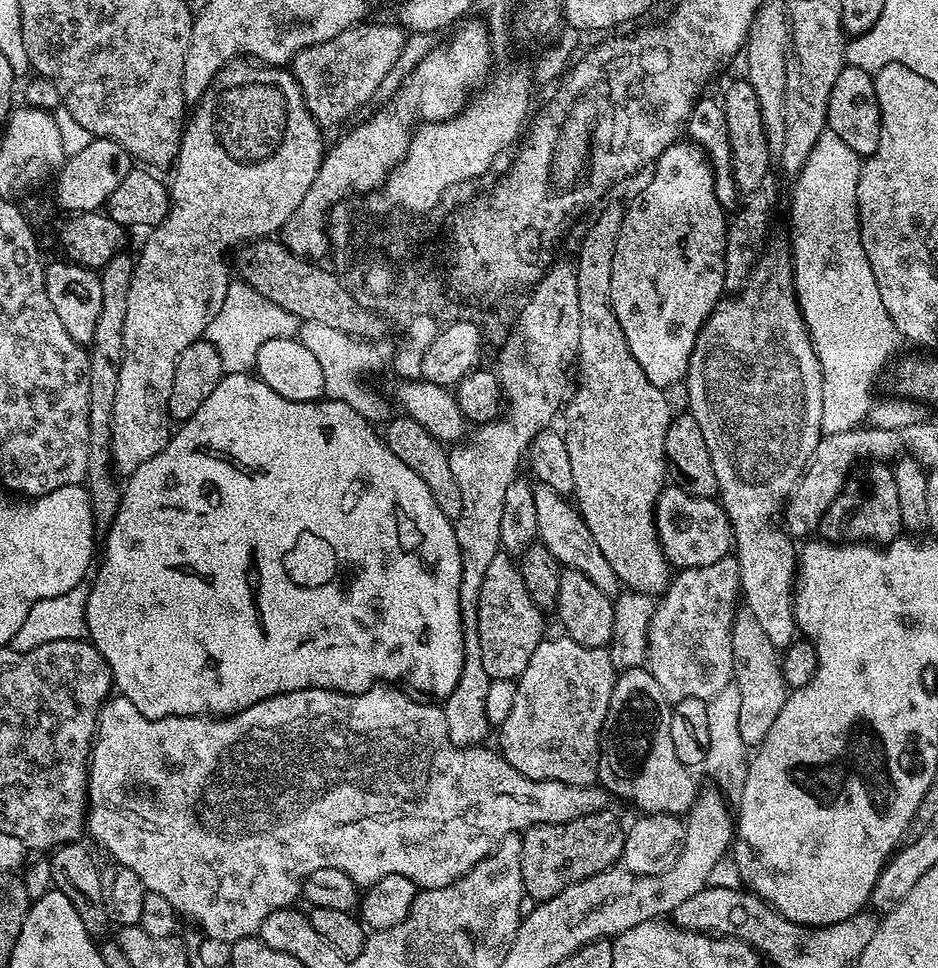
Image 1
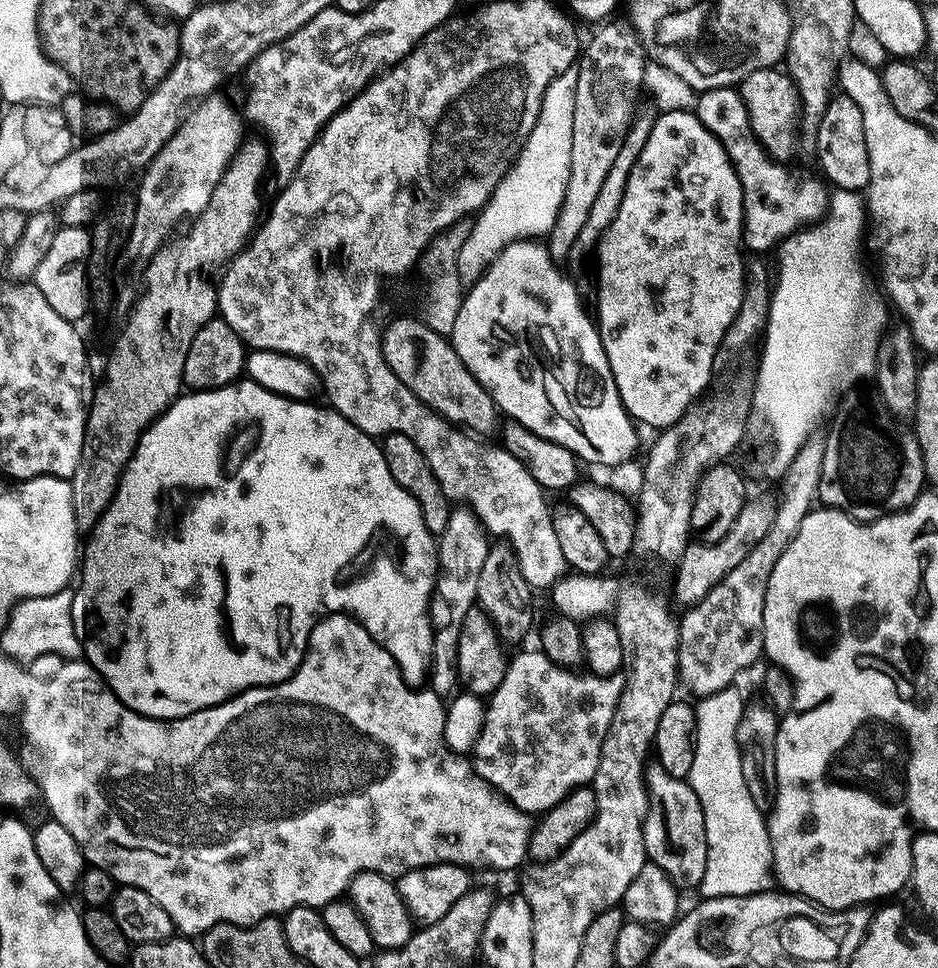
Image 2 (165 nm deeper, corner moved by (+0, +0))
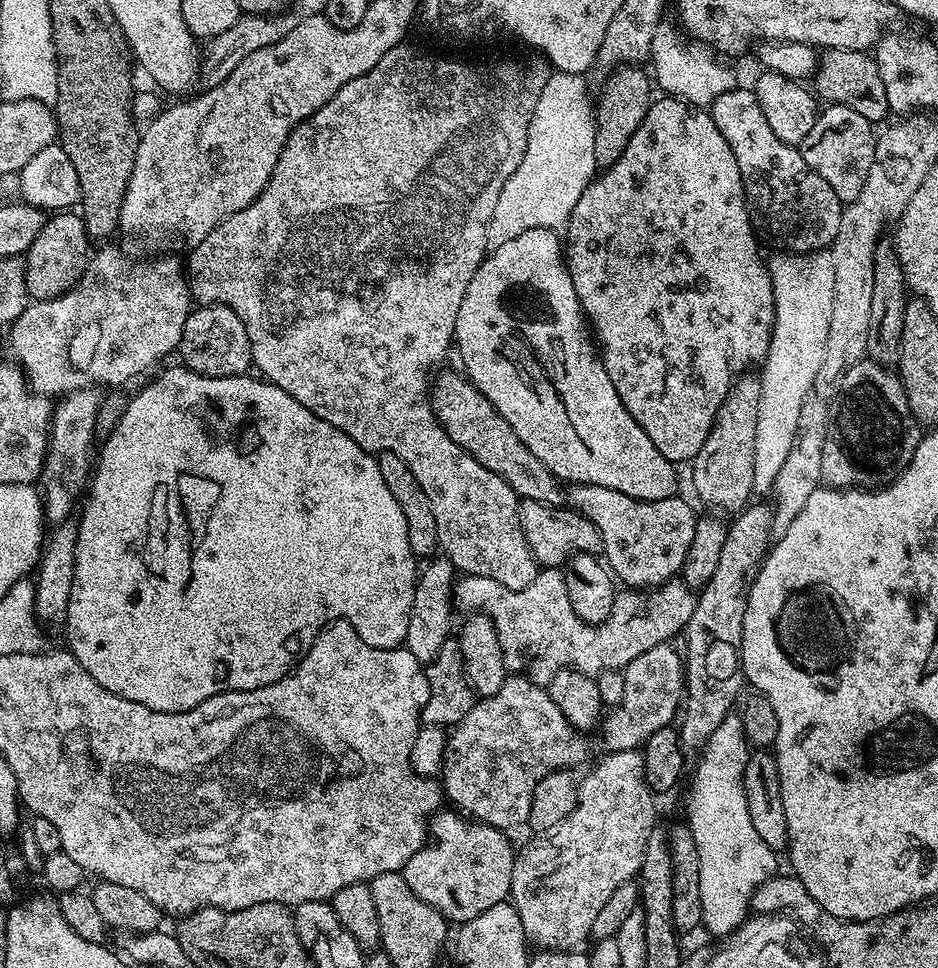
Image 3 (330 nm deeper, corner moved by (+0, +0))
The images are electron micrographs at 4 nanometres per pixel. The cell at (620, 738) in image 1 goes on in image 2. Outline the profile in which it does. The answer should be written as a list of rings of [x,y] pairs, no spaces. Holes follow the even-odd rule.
[[[652,762],[647,765],[644,773],[644,782],[648,787],[648,809],[644,815],[644,854],[651,863],[657,864],[660,869],[665,872],[676,884],[677,889],[685,890],[684,888],[699,889],[702,882],[702,874],[706,874],[706,818],[702,814],[702,802],[698,802],[698,794],[694,794],[691,784],[687,780],[679,780],[670,774],[666,774],[666,770],[662,770],[662,766],[658,762]]]

